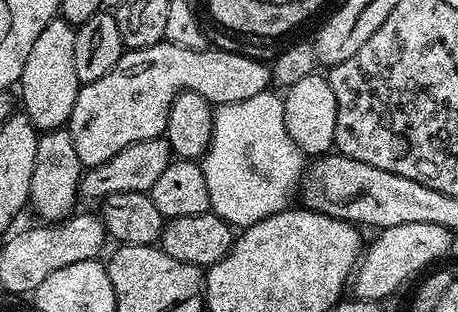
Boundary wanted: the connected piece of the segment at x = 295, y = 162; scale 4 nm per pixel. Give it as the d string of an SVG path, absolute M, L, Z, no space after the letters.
M267 90L262 93L260 102L220 104L215 107L212 138L200 163L204 182L208 182L210 211L224 218L235 229L251 228L253 224L272 214L285 212L292 204L290 195L299 191L304 179L308 160L288 135L288 126L284 126L282 102L283 97L277 91Z

